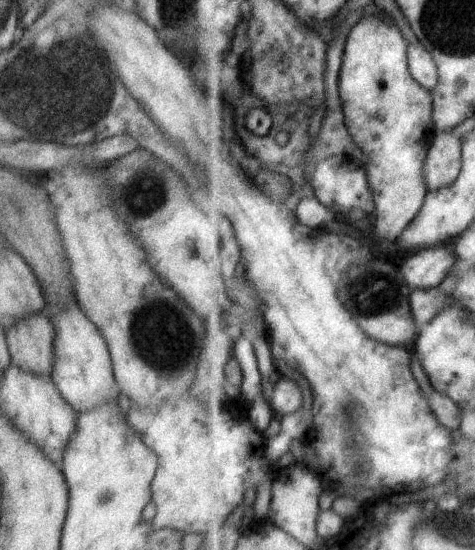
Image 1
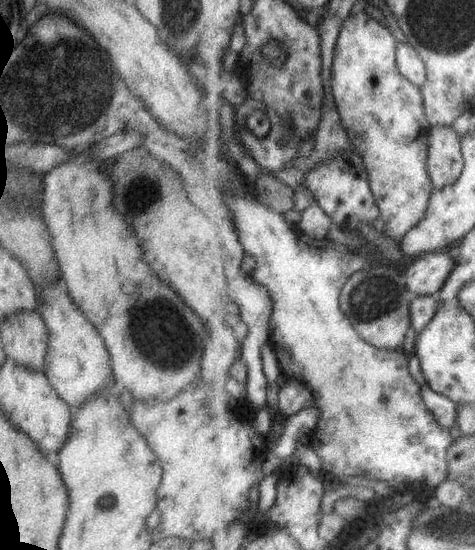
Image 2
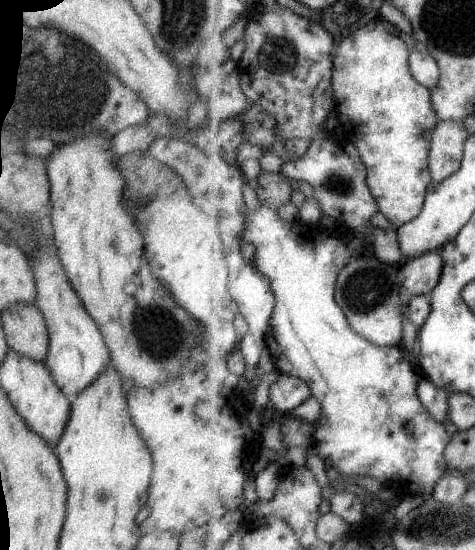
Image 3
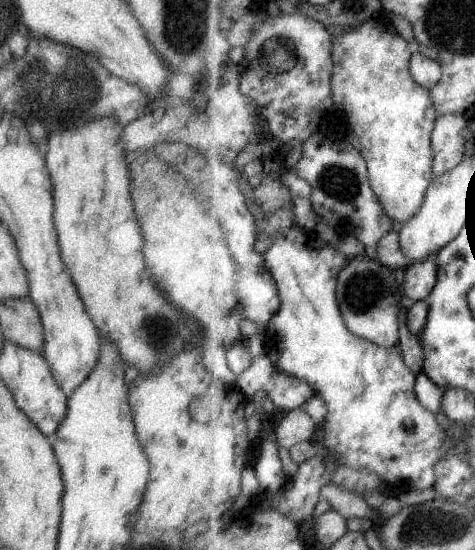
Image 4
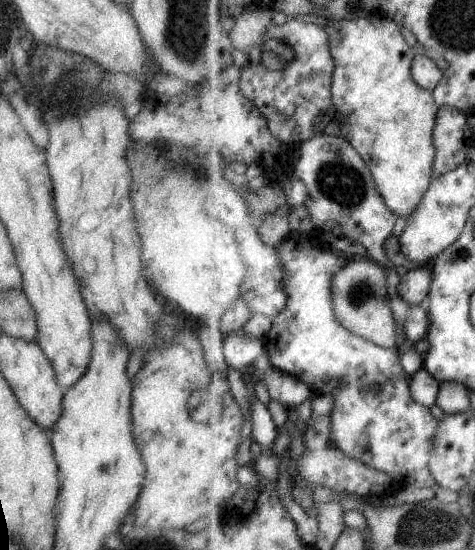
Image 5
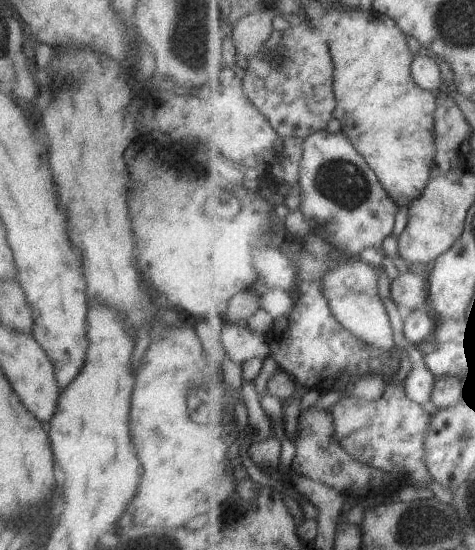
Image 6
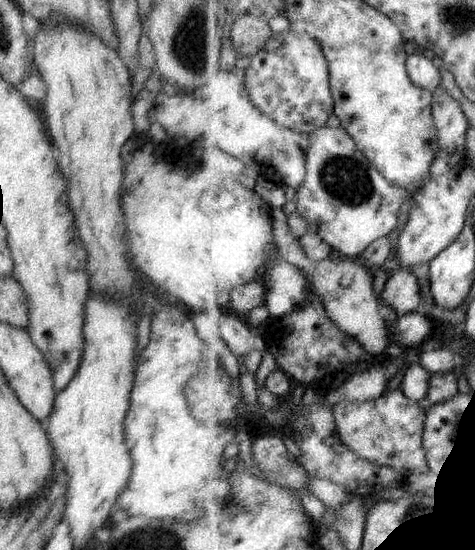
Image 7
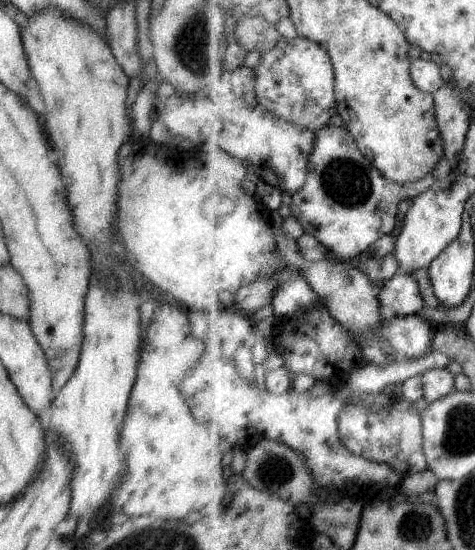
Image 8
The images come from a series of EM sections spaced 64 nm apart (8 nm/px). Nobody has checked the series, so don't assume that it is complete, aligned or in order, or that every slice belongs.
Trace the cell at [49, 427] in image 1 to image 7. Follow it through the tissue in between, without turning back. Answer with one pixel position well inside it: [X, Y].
[25, 367]

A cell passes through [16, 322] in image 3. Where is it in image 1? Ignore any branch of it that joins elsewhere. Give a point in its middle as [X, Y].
[31, 341]

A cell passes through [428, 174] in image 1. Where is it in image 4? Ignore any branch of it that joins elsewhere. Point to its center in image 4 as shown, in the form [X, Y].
[450, 139]

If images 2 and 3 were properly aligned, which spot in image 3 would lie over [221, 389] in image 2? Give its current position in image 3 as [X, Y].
[216, 386]

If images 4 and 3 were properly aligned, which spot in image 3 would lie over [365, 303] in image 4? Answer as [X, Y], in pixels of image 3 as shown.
[365, 303]

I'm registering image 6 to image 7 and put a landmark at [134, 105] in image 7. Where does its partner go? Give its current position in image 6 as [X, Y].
[134, 106]

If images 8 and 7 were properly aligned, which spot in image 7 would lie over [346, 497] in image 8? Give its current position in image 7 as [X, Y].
[353, 495]

